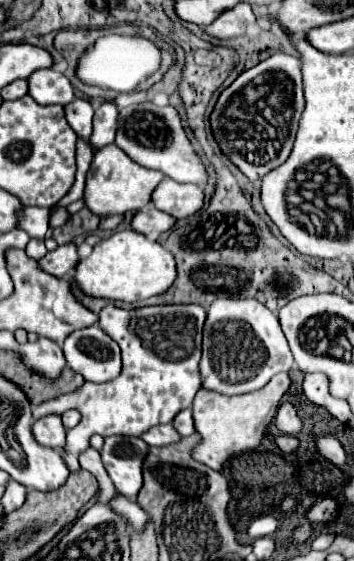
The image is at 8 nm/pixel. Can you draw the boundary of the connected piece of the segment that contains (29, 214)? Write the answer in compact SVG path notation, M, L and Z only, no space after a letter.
M25 208L25 218L21 226L31 238L43 240L49 228L49 208Z

